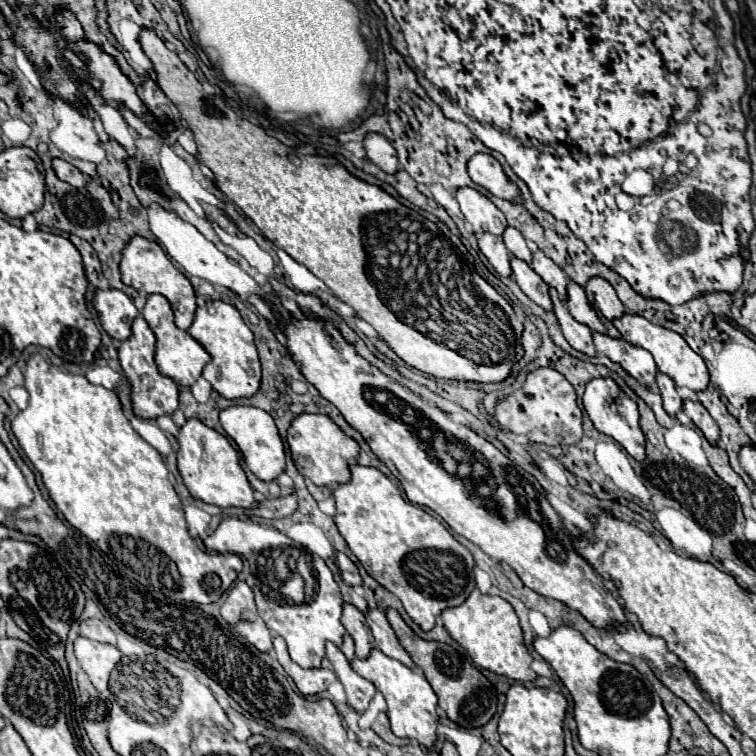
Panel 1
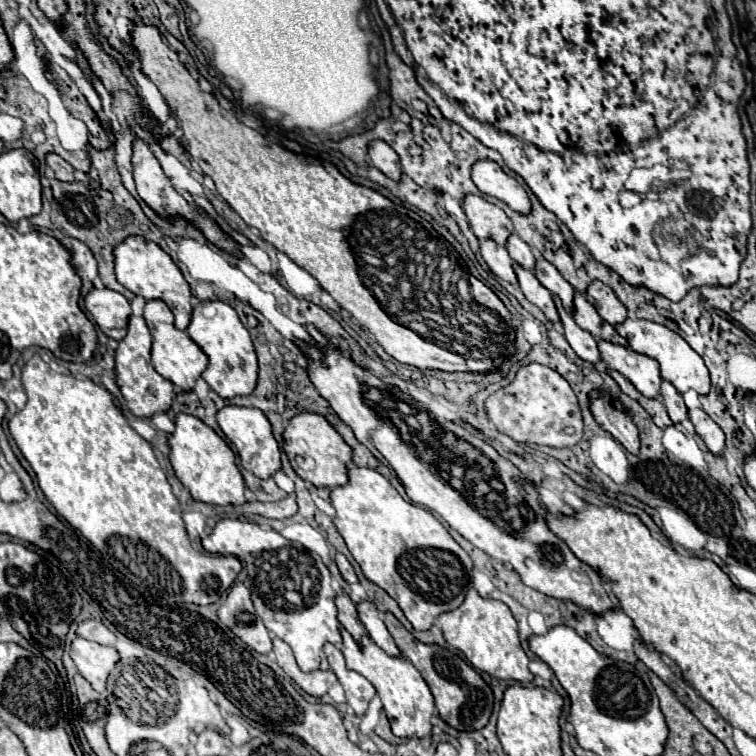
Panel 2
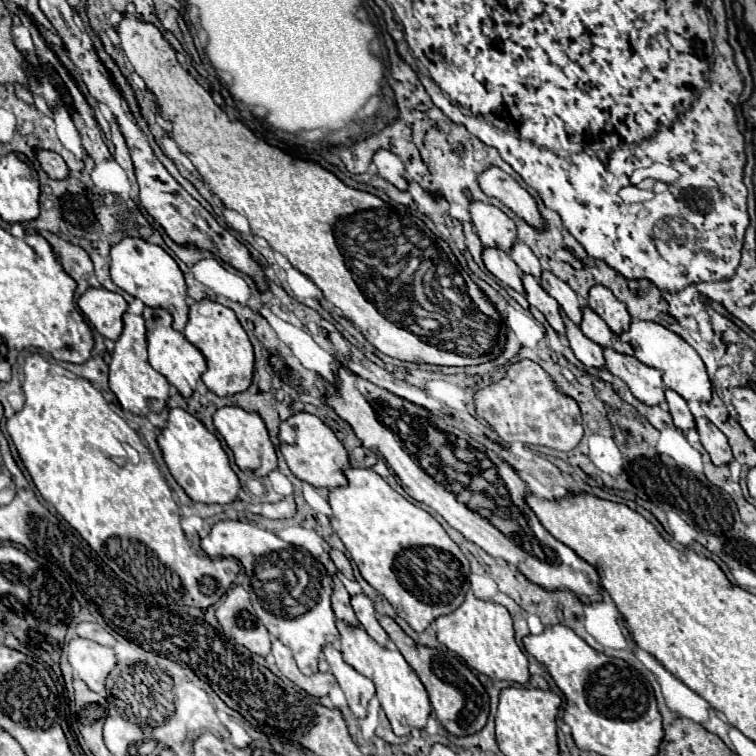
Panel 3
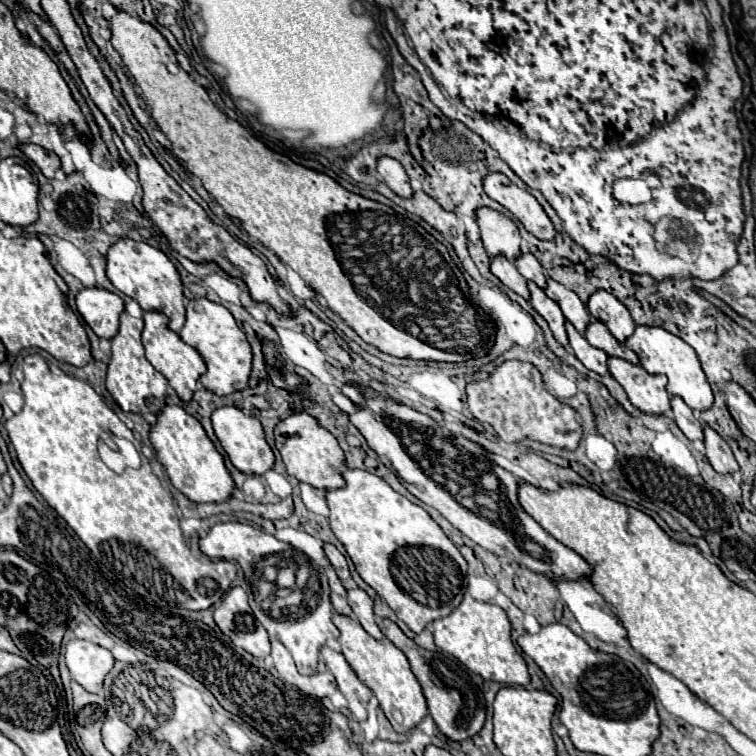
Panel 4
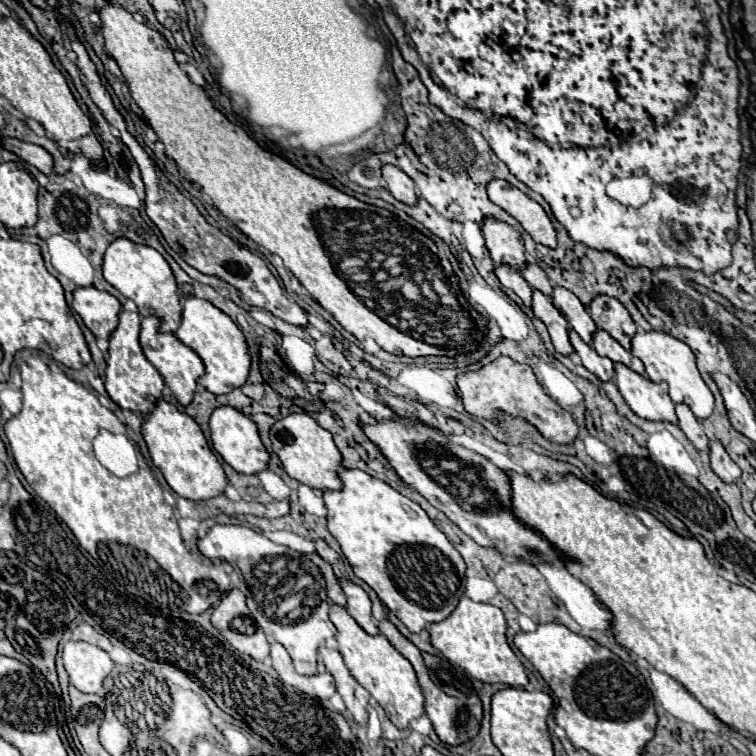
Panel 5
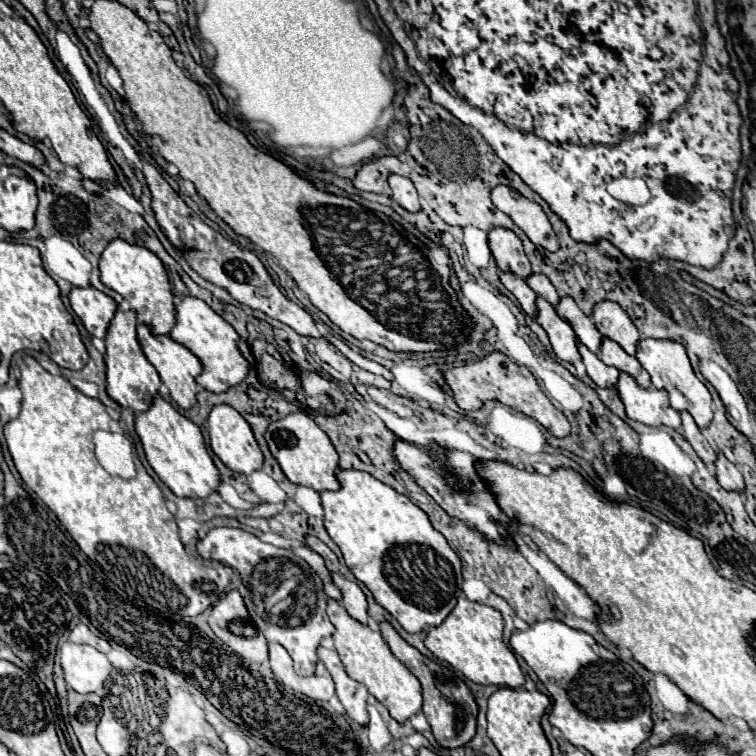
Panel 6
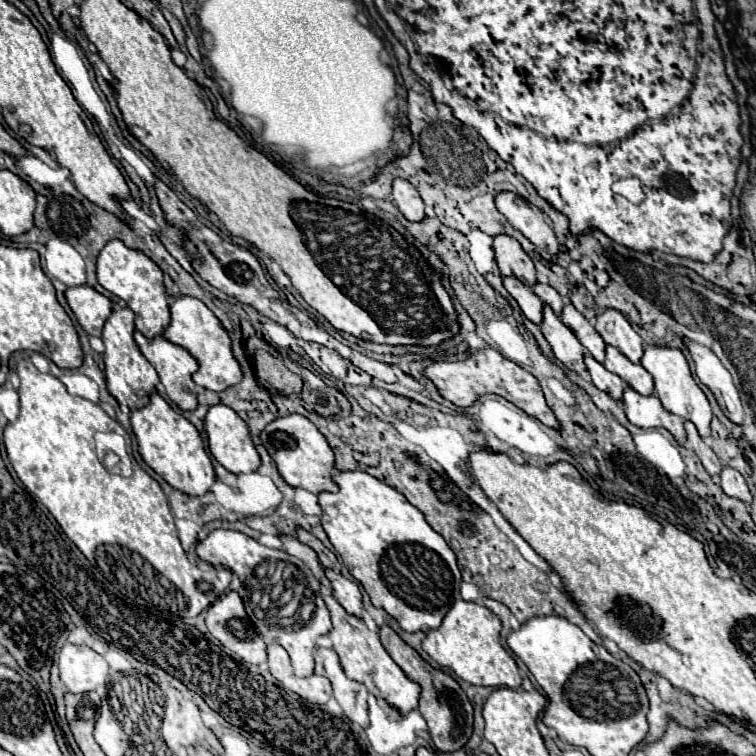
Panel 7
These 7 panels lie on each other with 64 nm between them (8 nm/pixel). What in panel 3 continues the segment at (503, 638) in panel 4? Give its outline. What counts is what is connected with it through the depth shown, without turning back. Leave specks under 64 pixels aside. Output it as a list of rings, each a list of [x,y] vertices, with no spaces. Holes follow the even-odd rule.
[[[470,590],[466,594],[466,600],[454,612],[436,618],[436,634],[438,634],[438,640],[446,648],[460,654],[472,670],[482,672],[494,680],[528,684],[530,680],[528,658],[516,644],[510,612],[502,604],[480,600]]]

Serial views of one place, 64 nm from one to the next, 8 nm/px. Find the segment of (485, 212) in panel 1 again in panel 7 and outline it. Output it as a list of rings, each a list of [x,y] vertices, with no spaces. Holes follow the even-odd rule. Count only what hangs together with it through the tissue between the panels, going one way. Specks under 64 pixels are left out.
[[[502,234],[502,236],[494,236],[494,244],[492,246],[494,246],[496,262],[498,262],[498,268],[500,268],[502,276],[514,274],[526,286],[536,284],[534,264],[528,258],[528,254],[522,250],[518,240],[514,240],[512,236]]]

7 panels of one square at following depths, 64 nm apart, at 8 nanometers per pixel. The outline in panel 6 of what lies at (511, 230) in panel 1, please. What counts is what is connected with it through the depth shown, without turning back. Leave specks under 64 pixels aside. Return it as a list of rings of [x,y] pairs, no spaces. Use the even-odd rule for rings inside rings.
[[[532,272],[528,278],[526,278],[526,284],[538,294],[538,296],[542,296],[542,298],[546,298],[552,306],[556,306],[558,304],[558,292],[556,292],[556,288],[552,286],[552,282],[548,280],[548,276],[542,276],[542,274],[536,274],[536,272]]]

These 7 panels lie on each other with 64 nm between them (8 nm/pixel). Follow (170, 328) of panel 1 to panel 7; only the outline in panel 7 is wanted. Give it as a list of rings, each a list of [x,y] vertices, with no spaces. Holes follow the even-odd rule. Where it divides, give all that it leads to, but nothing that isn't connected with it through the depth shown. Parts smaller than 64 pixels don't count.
[[[134,332],[134,340],[140,348],[140,352],[146,356],[146,360],[156,368],[160,382],[166,386],[166,394],[168,398],[180,408],[180,410],[194,410],[196,408],[196,384],[192,380],[192,374],[198,370],[198,362],[194,360],[194,356],[184,350],[182,346],[166,340],[164,336],[154,336],[154,338],[146,338],[142,332]]]

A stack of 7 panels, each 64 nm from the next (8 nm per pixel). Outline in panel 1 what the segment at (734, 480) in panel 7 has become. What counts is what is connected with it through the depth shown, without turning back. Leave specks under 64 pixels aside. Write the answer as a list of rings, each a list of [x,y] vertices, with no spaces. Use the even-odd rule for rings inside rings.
[[[684,400],[682,404],[682,410],[688,418],[692,418],[692,422],[704,432],[704,436],[716,444],[718,438],[720,438],[720,430],[718,430],[718,424],[714,422],[714,418],[708,414],[708,410],[702,406],[702,402],[692,402],[692,400]]]

